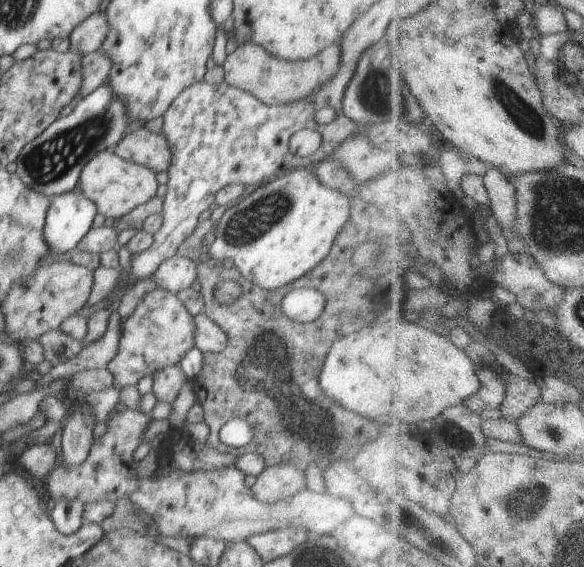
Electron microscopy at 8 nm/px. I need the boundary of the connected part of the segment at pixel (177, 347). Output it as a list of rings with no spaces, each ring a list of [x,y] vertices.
[[[156,288],[139,303],[134,313],[123,321],[119,347],[116,356],[108,363],[107,368],[113,376],[113,390],[121,391],[123,388],[136,385],[144,376],[152,377],[154,373],[167,366],[178,365],[184,355],[195,347],[196,336],[195,318],[187,308],[178,300],[174,293]]]

